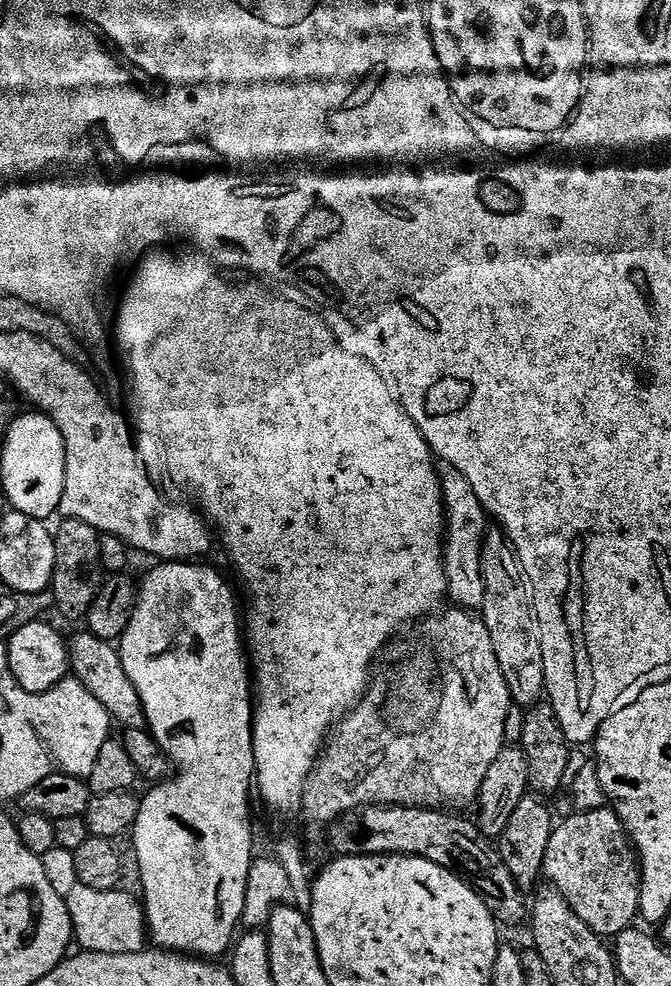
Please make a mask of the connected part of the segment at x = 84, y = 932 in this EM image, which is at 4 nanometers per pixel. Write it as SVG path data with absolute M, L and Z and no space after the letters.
M76 884L66 897L72 935L77 945L85 952L98 954L134 954L143 952L149 939L148 921L144 918L144 905L139 899L127 896L124 890L99 892Z

